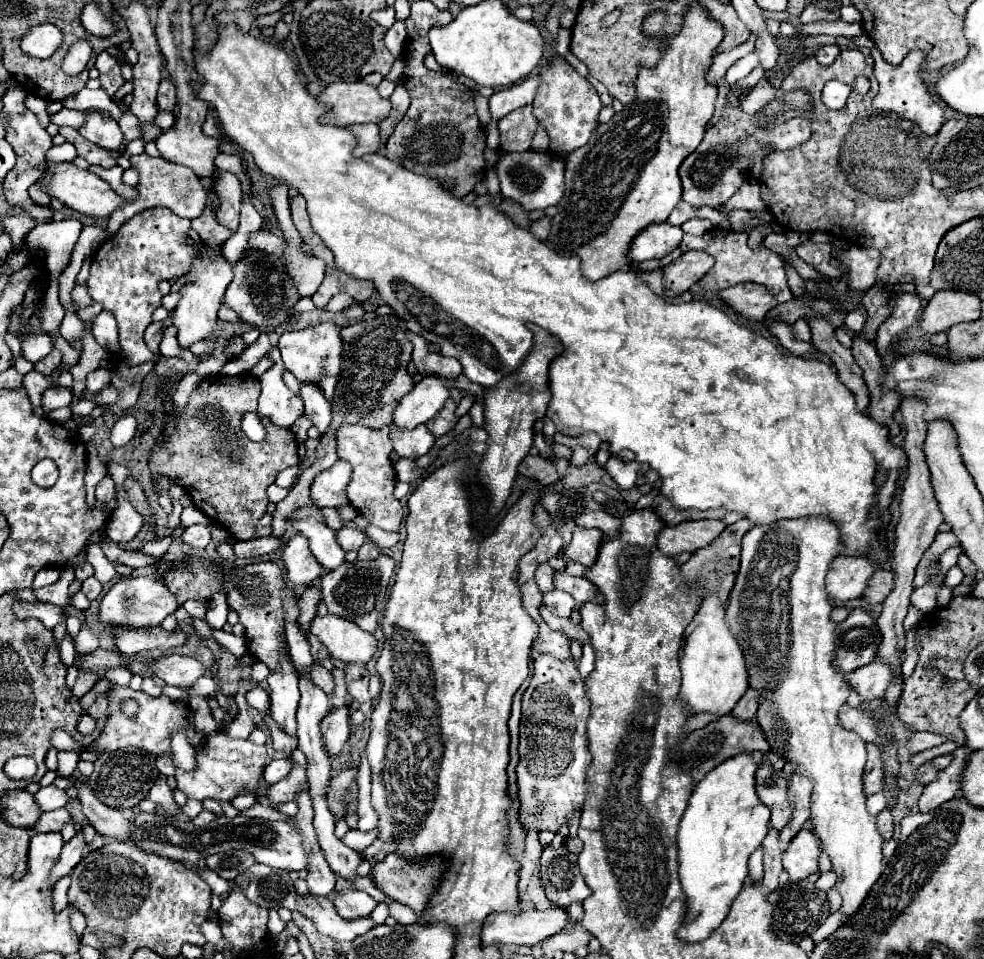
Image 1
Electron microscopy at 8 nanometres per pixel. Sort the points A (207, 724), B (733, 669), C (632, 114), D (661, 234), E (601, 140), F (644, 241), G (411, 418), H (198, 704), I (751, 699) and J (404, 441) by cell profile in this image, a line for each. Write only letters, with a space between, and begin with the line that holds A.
A H
B
C E
D F
G
I
J

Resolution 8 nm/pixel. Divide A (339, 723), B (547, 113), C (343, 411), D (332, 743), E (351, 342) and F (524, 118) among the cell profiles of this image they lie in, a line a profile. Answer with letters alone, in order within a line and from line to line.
A D
B
C E
F

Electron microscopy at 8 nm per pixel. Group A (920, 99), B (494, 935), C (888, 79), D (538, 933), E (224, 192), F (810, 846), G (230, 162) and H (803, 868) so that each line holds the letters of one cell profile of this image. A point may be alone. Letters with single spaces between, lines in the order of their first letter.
A C
B D
E
F H
G

